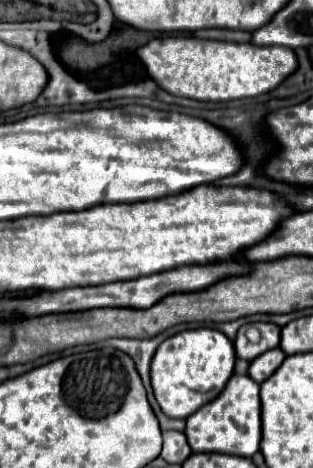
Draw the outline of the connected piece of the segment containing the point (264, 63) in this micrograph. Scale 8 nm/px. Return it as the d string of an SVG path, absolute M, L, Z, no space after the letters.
M192 36L153 38L137 50L137 58L147 68L149 78L165 92L209 102L239 100L271 92L297 68L295 52L289 48L199 40Z

